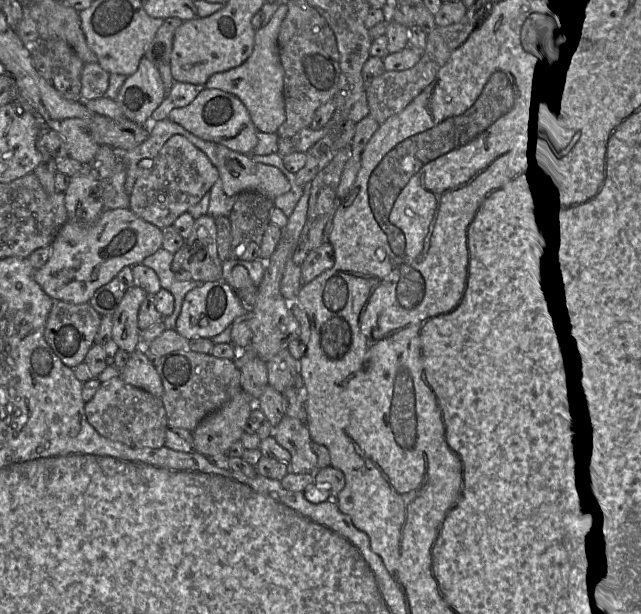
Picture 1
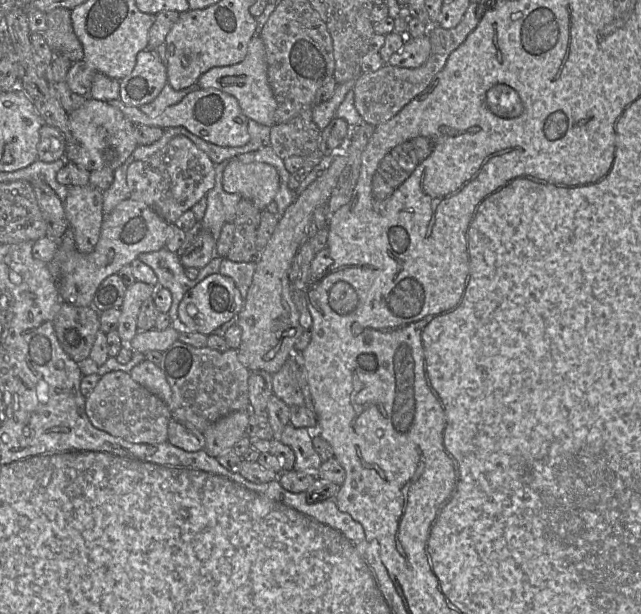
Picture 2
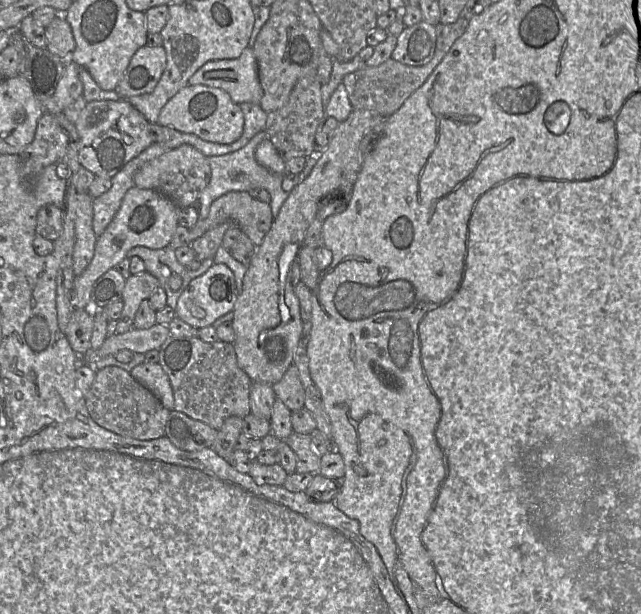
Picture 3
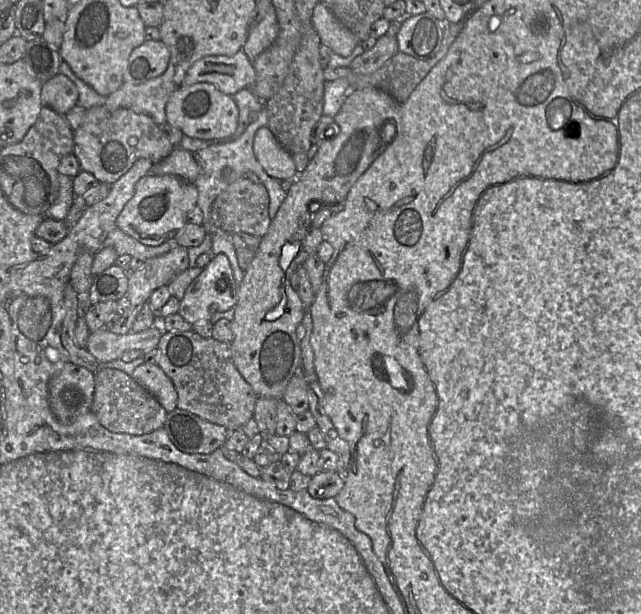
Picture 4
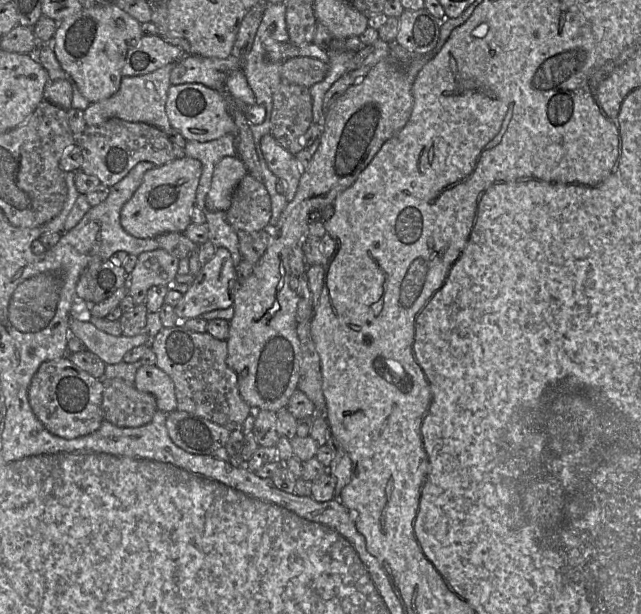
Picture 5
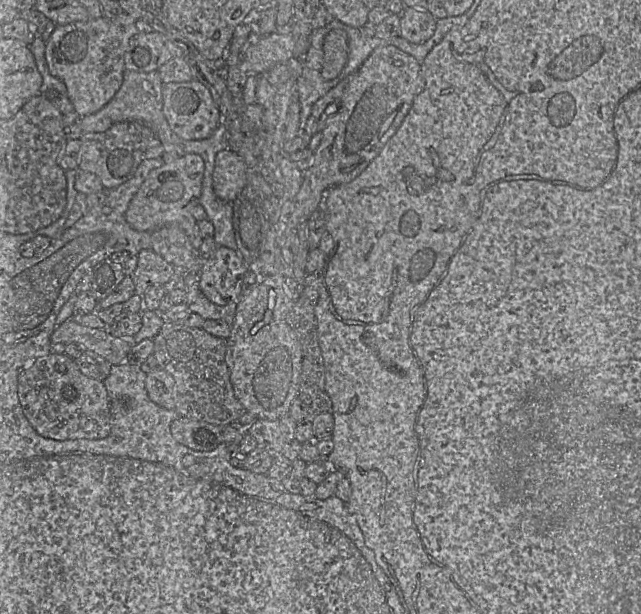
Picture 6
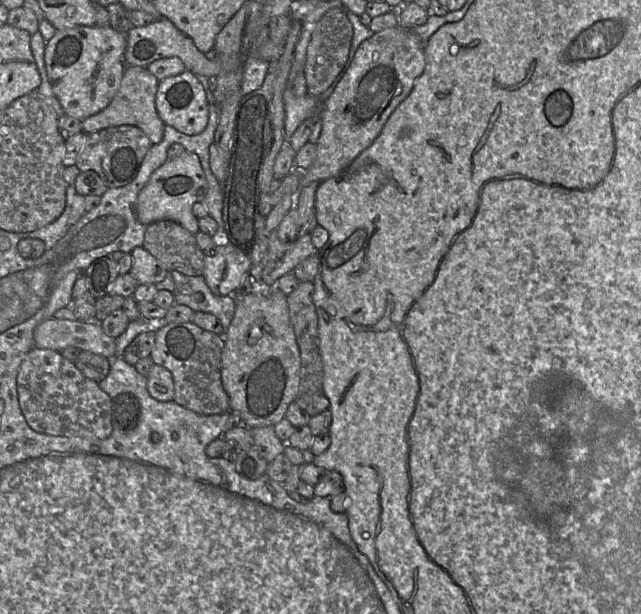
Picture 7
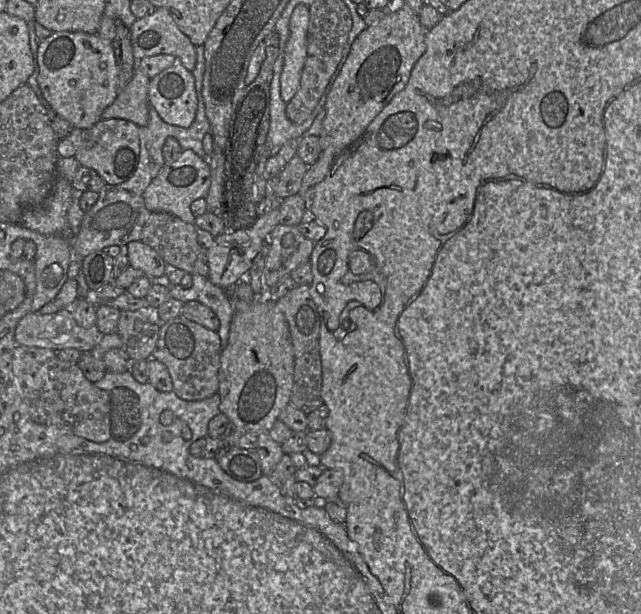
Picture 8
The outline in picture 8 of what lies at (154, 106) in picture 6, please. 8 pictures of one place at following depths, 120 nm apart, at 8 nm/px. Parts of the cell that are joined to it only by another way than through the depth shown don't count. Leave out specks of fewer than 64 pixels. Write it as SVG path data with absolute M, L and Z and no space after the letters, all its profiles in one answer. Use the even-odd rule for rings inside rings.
M135 60L133 76L124 90L120 91L115 101L101 115L101 120L123 119L131 121L138 127L149 123L148 88L150 79L139 68Z

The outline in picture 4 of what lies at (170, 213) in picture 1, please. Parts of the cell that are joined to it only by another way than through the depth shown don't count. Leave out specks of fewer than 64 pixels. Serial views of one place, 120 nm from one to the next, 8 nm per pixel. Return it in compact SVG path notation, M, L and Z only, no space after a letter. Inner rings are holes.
M175 147L168 157L153 164L149 174L154 176L172 175L194 183L199 172L200 167L194 155L181 147Z

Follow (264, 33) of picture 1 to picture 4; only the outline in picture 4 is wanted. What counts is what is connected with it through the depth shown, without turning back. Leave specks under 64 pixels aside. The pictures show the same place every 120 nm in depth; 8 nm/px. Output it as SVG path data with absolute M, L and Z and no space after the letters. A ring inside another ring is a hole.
M241 49L233 56L207 56L198 60L188 69L181 87L202 82L233 96L240 90L253 88L256 72Z

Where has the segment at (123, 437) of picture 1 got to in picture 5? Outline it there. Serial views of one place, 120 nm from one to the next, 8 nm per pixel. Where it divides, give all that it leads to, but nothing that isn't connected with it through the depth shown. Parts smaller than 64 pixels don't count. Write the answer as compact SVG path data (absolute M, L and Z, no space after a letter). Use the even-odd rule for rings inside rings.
M121 378L103 380L102 410L104 420L121 428L135 428L149 423L156 411L153 395L139 391Z

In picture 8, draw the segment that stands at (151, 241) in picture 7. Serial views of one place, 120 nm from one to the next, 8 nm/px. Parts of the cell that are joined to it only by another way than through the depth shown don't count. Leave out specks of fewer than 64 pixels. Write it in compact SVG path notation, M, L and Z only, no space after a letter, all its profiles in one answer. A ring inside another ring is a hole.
M154 212L151 213L145 223L141 241L155 250L166 264L170 264L189 274L200 274L208 277L207 249L202 247L198 241L195 224L186 223L171 214Z

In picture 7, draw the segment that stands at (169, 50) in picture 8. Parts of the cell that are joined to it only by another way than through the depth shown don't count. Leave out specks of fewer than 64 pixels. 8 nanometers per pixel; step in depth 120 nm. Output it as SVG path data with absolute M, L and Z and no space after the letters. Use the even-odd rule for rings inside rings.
M166 18L156 19L144 27L133 27L127 35L127 48L125 51L125 63L127 66L139 66L147 68L152 62L162 58L179 58L186 70L196 76L215 78L221 70L221 62L214 50L203 54L192 39L181 32Z

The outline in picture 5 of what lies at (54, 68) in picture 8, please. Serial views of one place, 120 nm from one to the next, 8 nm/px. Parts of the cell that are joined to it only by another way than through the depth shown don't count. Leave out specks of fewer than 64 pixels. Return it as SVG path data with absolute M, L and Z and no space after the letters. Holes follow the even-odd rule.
M119 3L110 6L97 4L91 8L83 8L79 13L58 23L51 45L62 68L74 79L81 94L91 104L112 97L120 88L122 68L129 49L143 36L141 24L125 12Z

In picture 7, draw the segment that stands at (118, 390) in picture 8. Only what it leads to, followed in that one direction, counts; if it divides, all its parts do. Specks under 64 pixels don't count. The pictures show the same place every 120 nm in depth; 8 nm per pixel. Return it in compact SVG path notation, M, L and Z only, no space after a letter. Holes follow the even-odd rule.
M129 392L120 393L112 398L112 431L123 434L132 433L140 423L141 404L138 398Z

